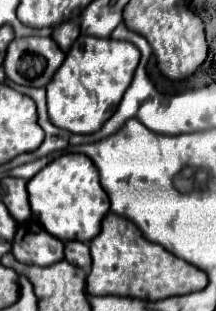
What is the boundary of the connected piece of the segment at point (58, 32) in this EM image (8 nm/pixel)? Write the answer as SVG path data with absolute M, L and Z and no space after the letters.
M64 22L62 26L56 26L54 28L54 34L52 38L58 42L58 46L62 46L62 50L70 50L70 46L74 44L74 40L78 38L80 34L80 26L76 22Z

